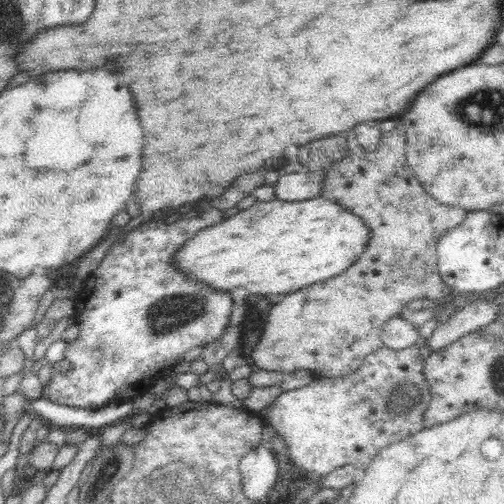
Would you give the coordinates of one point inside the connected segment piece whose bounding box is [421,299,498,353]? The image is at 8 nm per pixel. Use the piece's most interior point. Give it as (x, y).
(472, 316)

